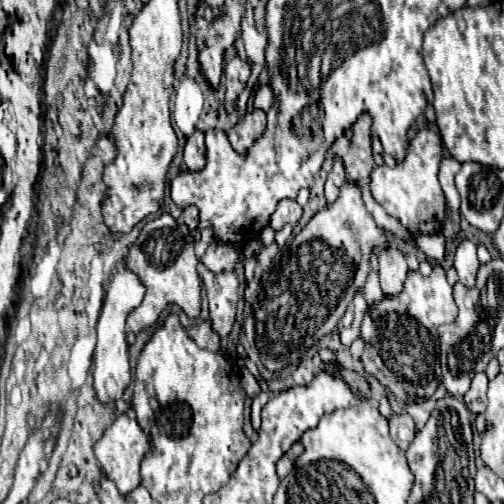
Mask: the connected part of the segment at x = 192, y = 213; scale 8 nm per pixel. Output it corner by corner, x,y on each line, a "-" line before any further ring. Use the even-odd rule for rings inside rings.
186,207
186,209
182,209
182,217
184,217
184,223
188,225
188,229
192,231
192,229
196,229
198,227
198,209
196,207

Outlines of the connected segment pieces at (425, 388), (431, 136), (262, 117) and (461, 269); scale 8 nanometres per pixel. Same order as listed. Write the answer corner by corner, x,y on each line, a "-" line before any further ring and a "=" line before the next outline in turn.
434,265
428,277
424,277
418,269
408,271
404,289
392,299
382,297
378,303
368,307
364,315
360,337
366,347
360,361
366,373
376,377
380,385
390,389
402,403
408,403
410,397
432,397
442,379
438,361
438,327
454,319
456,303
452,287
446,281
446,271
440,265
=
424,127
414,135
414,139
408,141
404,161
396,163
394,167
382,165
372,171
370,189
374,199
384,207
384,211
390,217
400,219
412,235
438,233
446,219
444,191
438,183
438,167
440,167
442,155
444,155
444,149
442,149
440,135
=
254,109
252,113
246,113
228,131
228,139
234,147
234,151
244,155
248,151
248,147
256,141
256,137
260,137
264,133
264,127
266,127
266,113
262,109
=
464,239
456,253
454,253
454,267
458,271
458,277
460,281
466,285
466,287
474,287
476,283
476,271
480,267
478,263
478,257
476,257
476,245
468,239

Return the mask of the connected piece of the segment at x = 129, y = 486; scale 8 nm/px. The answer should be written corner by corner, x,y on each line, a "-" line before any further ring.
120,415
100,437
100,441
94,445
96,459
102,467
102,471
116,483
118,491
128,495
132,489
140,485
140,461
150,451
148,435
140,429
136,419
130,419
128,415

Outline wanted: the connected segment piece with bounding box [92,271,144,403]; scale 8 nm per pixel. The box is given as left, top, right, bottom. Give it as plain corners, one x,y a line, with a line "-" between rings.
116,271
106,287
102,313
100,313
98,327
96,327
98,341
96,341
96,349
94,349
94,357
92,357
94,391
96,391
96,399
100,403
116,401
118,397
122,397
124,389
130,383
130,363
128,363
128,343
126,343
126,335
124,335
124,323
126,323
126,317
130,315
130,311
142,303
142,297
144,297
144,287
132,271

